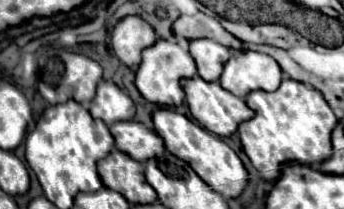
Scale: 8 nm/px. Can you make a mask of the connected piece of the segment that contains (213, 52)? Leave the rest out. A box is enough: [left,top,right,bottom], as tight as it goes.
[191,38,229,82]

